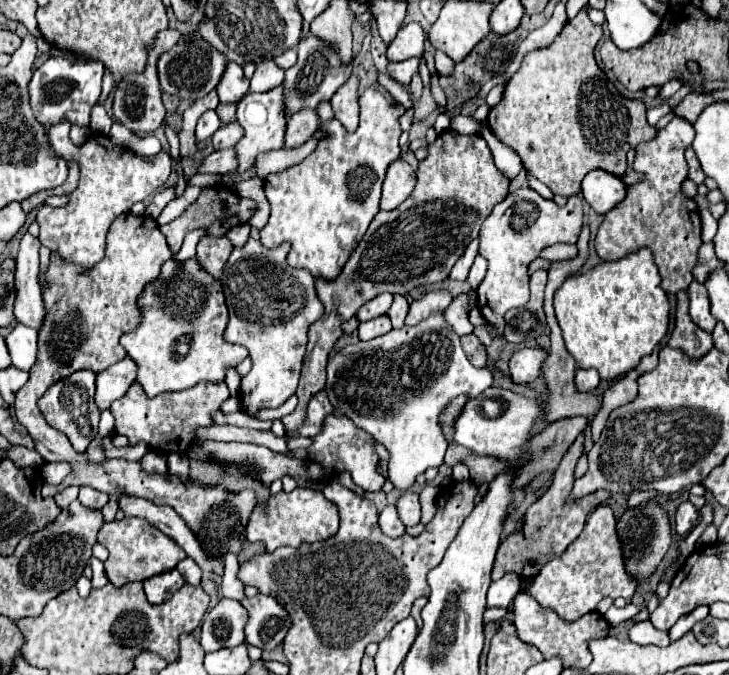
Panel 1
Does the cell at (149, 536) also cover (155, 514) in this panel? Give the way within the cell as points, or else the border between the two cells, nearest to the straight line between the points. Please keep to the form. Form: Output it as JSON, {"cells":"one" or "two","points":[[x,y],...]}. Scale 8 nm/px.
{"cells":"two","points":[[125,516],[147,520],[152,526],[173,538],[184,549],[187,557]]}

